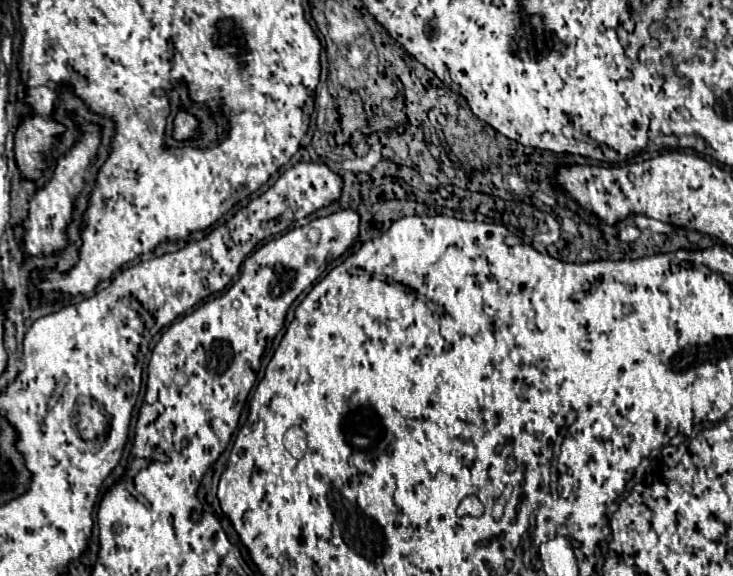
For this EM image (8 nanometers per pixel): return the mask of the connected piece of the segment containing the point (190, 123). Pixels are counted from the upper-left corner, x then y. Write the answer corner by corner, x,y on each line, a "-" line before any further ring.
178,112
176,120
174,120
174,138
176,140
188,140
188,138
194,138
196,132
198,132
196,118
186,114
186,112

